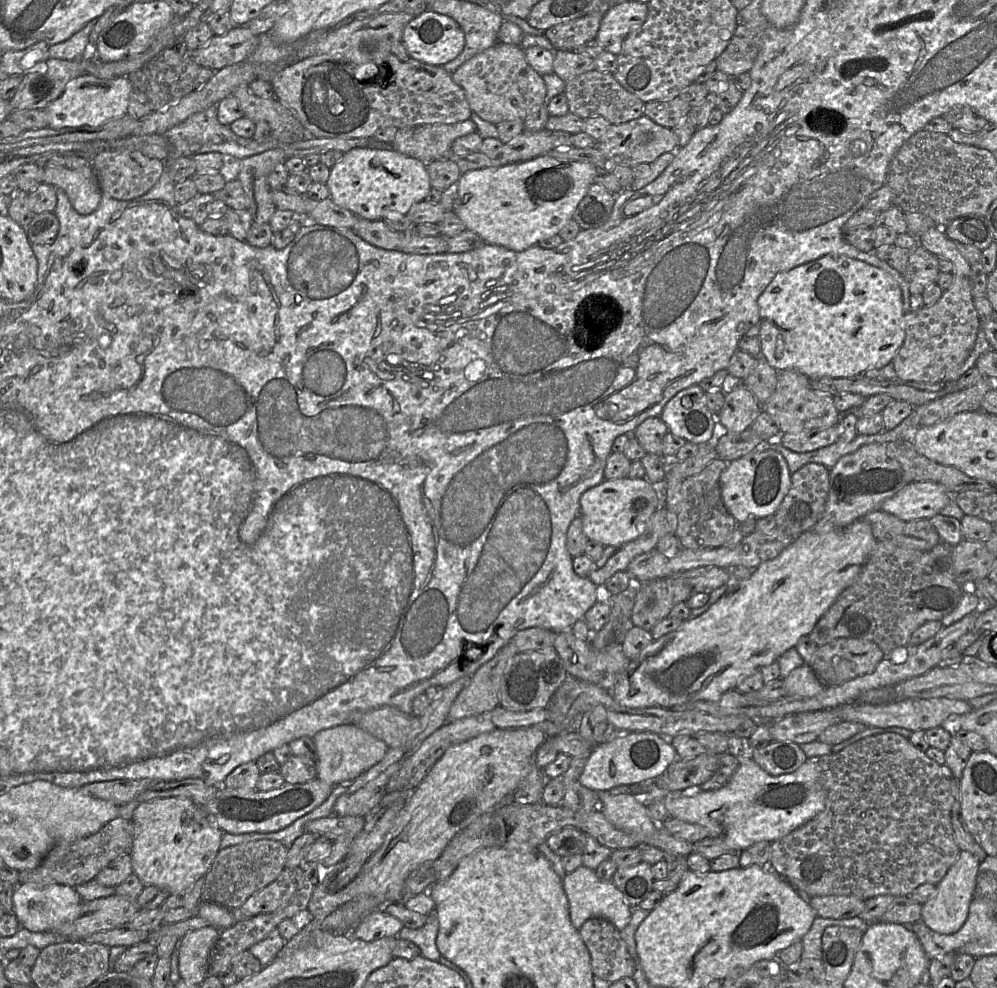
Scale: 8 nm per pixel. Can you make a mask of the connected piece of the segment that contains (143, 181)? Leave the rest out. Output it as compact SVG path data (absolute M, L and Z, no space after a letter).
M135 150L102 151L93 157L93 169L98 179L102 194L120 201L139 198L149 192L159 181L166 169L164 161L148 158Z

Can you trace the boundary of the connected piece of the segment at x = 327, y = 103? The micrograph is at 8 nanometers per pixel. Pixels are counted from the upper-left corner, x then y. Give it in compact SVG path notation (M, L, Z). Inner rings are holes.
M389 53L388 56L386 57L383 63L383 67L386 67L386 64L390 67L391 75L387 70L378 69L377 74L373 76L371 79L359 80L354 74L354 66L351 65L350 63L344 61L335 61L329 57L324 57L324 56L312 56L283 67L273 76L270 83L273 87L275 97L284 106L286 106L298 118L303 127L316 138L372 139L375 132L378 129L386 128L389 126L394 126L397 129L401 129L423 124L434 124L434 123L455 124L471 118L473 112L471 111L471 108L467 102L463 90L453 81L451 74L447 72L442 66L432 66L424 64L412 58L409 58L408 61L401 61L392 53Z

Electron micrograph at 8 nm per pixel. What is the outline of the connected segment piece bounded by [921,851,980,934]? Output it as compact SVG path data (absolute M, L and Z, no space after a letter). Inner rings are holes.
M961 851L955 863L937 884L933 896L922 906L921 920L933 931L941 934L956 933L964 925L974 898L980 862L970 852Z

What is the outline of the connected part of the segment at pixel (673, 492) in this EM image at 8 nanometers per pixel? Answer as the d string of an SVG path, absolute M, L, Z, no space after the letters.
M719 458L714 459L700 473L684 479L675 487L667 487L664 480L665 507L677 515L676 537L683 548L708 549L716 548L726 544L726 541L737 528L738 522L725 508L721 497L720 477L728 463Z

